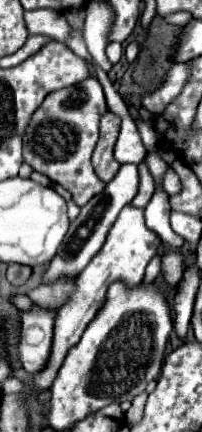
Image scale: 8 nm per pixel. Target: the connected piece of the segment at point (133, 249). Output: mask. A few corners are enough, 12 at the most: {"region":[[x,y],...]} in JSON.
{"region":[[125,205],[103,249],[59,309],[51,355],[33,381],[47,391],[111,283],[133,289],[161,239]]}

